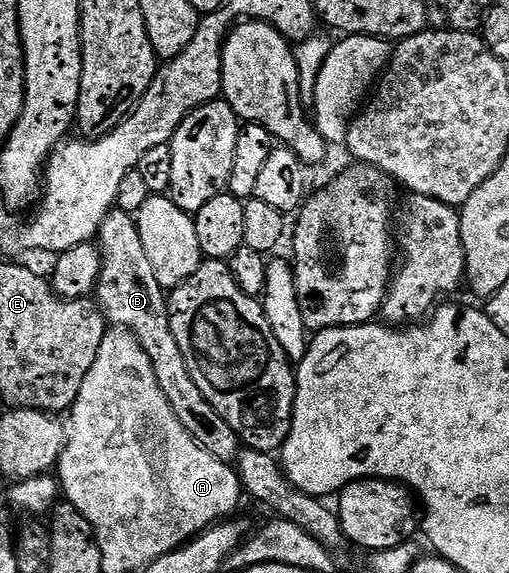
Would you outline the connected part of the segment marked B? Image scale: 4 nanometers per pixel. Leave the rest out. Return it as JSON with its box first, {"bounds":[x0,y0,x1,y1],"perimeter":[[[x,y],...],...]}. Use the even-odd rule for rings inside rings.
{"bounds":[97,209,241,464],"perimeter":[[[118,209],[110,211],[99,230],[97,246],[103,255],[97,302],[108,324],[132,331],[138,337],[141,349],[153,365],[153,373],[157,373],[161,393],[169,397],[169,405],[173,405],[173,413],[177,413],[177,421],[181,421],[181,425],[185,425],[190,435],[206,451],[213,453],[213,457],[222,463],[234,464],[241,450],[239,434],[221,413],[217,413],[217,409],[213,409],[213,405],[205,401],[205,393],[197,389],[197,381],[193,381],[189,373],[181,345],[177,345],[177,337],[171,332],[168,296],[157,277],[153,277],[153,265],[149,265],[149,256],[145,253],[145,245],[141,245],[141,233],[134,218]]]}

